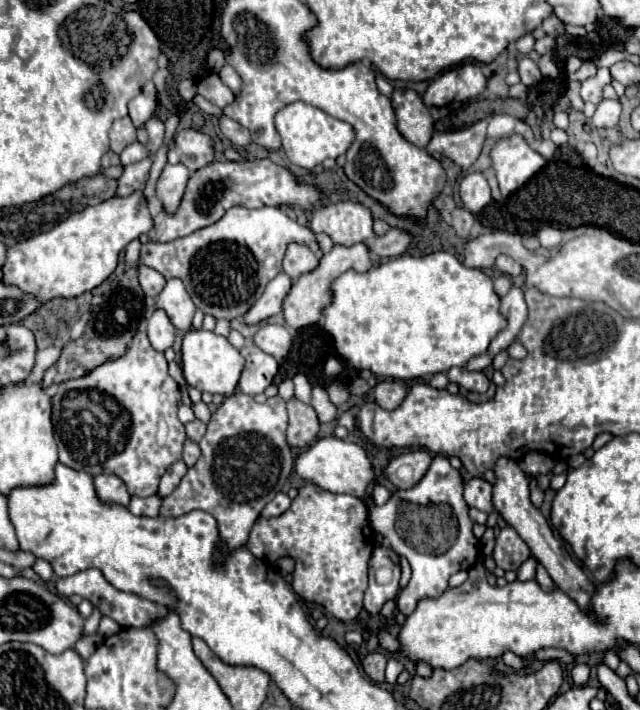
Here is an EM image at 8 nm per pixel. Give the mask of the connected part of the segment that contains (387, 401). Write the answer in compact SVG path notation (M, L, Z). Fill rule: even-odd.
M384 380L374 388L374 400L384 410L398 408L406 396L406 386L396 380Z

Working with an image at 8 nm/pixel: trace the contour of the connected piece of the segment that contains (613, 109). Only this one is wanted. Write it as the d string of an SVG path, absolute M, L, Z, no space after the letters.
M602 100L596 106L596 112L590 118L590 122L596 128L614 128L618 124L620 112L622 112L622 106L618 100Z

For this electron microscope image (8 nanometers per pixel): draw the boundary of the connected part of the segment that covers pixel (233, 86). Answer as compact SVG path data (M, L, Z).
M222 66L222 70L218 72L218 76L220 76L220 80L222 80L232 92L238 92L238 90L240 90L242 82L240 82L240 76L234 72L232 66Z

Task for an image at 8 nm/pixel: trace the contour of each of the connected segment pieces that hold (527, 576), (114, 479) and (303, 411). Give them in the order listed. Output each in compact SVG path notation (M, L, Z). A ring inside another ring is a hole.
M528 558L520 568L518 568L518 580L532 580L536 576L536 560Z
M98 474L94 478L94 486L96 486L96 492L98 492L98 496L102 500L128 506L130 494L126 490L126 484L118 476L114 476L114 474Z
M290 398L286 402L286 408L288 408L288 430L286 430L288 444L292 448L308 446L320 430L320 422L316 418L314 408L300 402L298 398Z

